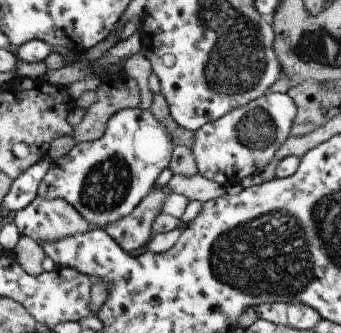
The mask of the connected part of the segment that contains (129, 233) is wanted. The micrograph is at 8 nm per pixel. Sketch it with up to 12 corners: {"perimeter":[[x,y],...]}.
{"perimeter":[[169,184],[153,187],[105,232],[126,253],[150,241]]}

